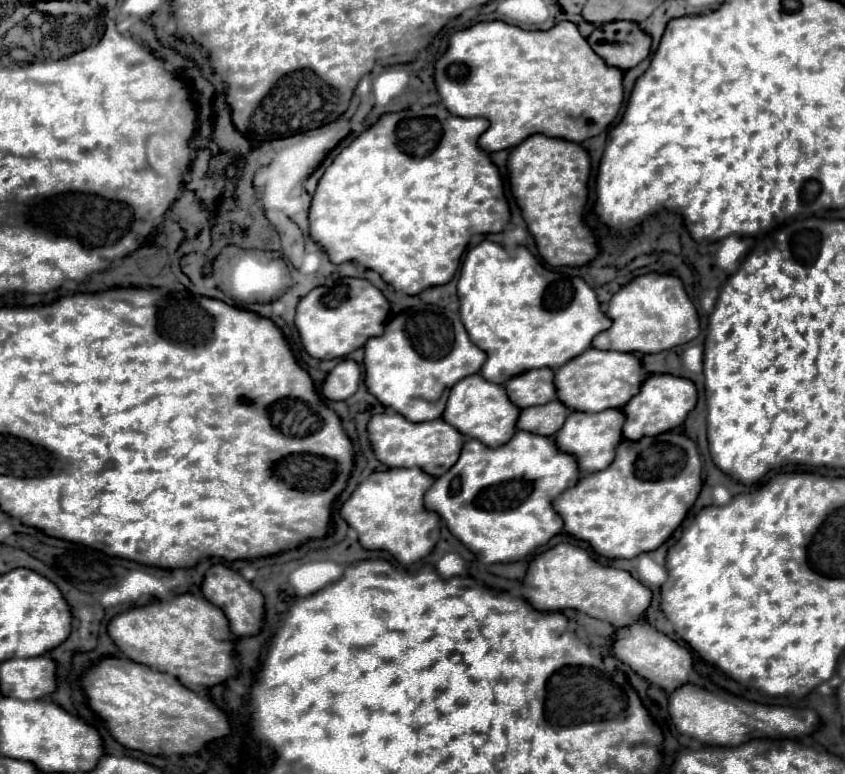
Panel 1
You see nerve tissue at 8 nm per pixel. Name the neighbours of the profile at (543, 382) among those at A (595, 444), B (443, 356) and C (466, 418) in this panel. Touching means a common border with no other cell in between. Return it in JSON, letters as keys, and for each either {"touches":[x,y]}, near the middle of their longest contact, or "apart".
{"A":"apart","B":"apart","C":{"touches":[508,399]}}

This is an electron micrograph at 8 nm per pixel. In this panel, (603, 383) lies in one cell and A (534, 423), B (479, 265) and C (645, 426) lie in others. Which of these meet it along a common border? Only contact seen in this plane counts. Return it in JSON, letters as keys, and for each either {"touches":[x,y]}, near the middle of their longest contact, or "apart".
{"A":{"touches":[563,404]},"B":{"touches":[572,358]},"C":{"touches":[635,394]}}

